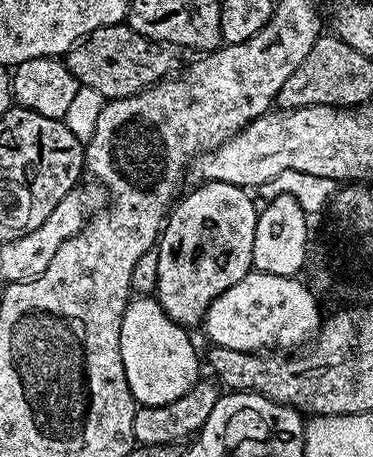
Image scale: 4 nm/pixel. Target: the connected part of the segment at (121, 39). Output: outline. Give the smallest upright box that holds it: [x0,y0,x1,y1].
[66,22,181,101]

